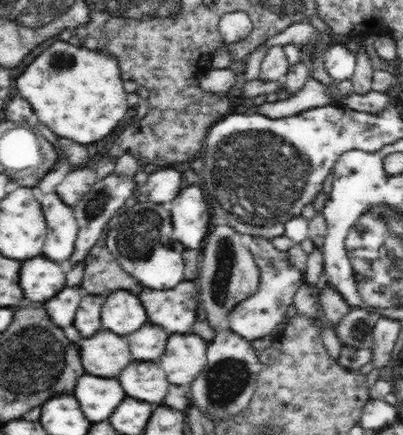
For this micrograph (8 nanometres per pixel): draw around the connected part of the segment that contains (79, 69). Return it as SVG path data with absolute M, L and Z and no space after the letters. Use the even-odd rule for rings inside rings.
M56 41L26 67L26 71L16 79L16 89L26 101L30 101L32 109L36 109L34 113L38 115L38 121L48 125L56 135L86 146L108 137L128 115L131 106L122 81L113 55ZM52 63L74 67L48 67Z

